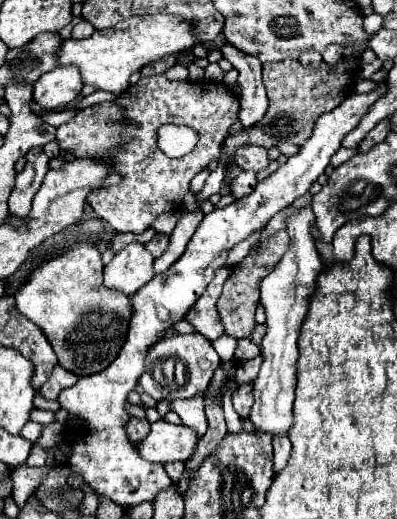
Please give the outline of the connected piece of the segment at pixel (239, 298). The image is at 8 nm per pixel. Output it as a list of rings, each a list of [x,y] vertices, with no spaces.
[[[279,230],[273,236],[265,238],[259,244],[259,250],[251,252],[245,260],[241,260],[235,266],[235,272],[227,278],[227,282],[223,286],[223,294],[217,300],[217,310],[219,310],[219,316],[223,320],[225,332],[229,336],[247,338],[251,334],[251,330],[255,326],[255,308],[259,304],[259,284],[277,266],[277,262],[287,252],[287,248],[289,248],[289,234],[287,234],[287,230]]]

